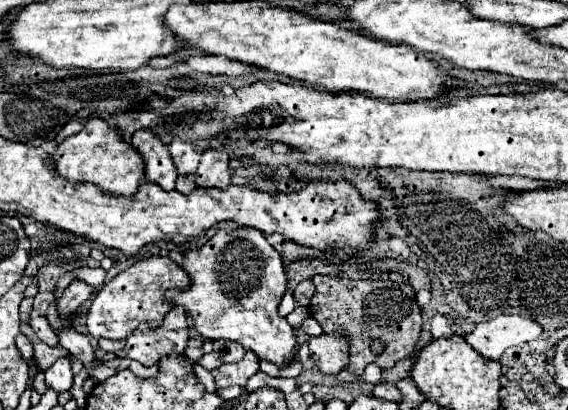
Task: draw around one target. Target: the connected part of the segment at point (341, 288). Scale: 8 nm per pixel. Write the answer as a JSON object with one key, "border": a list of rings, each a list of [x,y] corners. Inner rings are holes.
{"border":[[[315,276],[313,284],[317,292],[309,304],[311,316],[321,324],[323,332],[343,330],[349,334],[351,362],[347,370],[353,374],[363,374],[365,366],[371,362],[381,368],[393,368],[399,360],[413,352],[421,332],[421,310],[415,302],[415,292],[411,286],[385,280],[347,280],[335,276]],[[375,338],[387,344],[381,356],[375,356],[369,348]]]}

